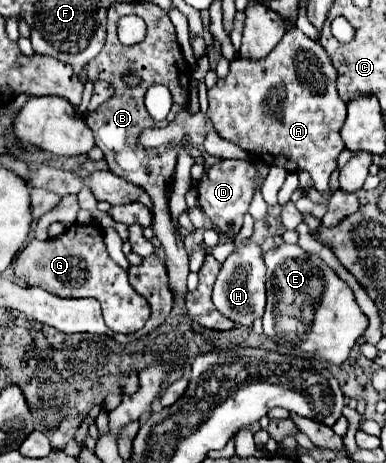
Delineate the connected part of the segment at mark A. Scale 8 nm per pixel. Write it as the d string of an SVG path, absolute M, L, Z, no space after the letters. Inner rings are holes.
M297 28L287 32L265 60L251 62L235 58L231 62L227 78L217 80L217 84L209 90L207 116L211 118L221 138L241 146L259 162L267 166L279 164L287 172L307 170L319 192L329 188L329 176L335 170L335 160L345 150L339 132L343 128L347 108L337 92L337 70L331 64L331 58L323 50L323 46L307 38Z

